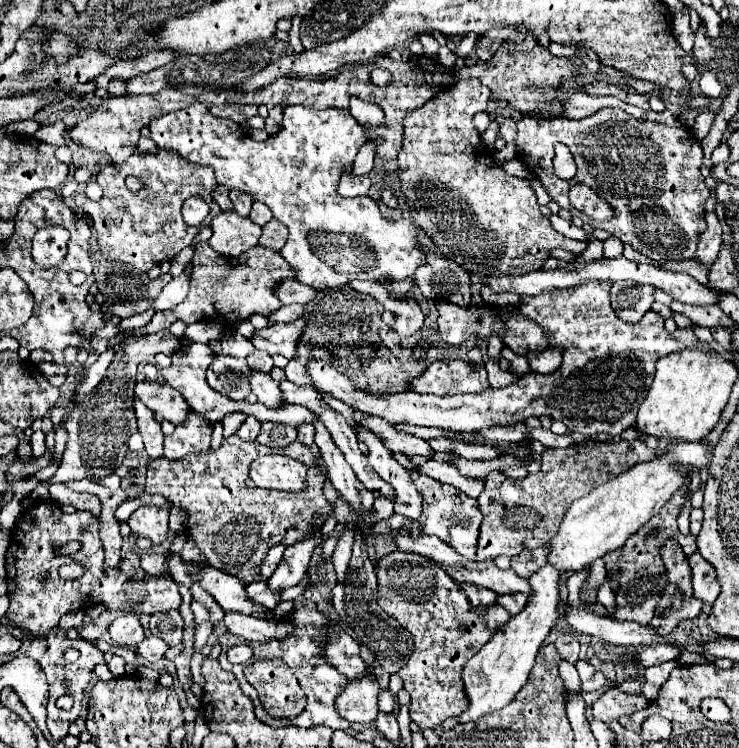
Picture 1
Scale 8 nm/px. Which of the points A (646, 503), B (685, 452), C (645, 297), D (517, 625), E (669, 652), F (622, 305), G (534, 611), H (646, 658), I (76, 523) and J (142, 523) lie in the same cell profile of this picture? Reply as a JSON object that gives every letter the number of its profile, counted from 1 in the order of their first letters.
{"A":1,"B":1,"C":2,"D":3,"E":4,"F":2,"G":3,"H":4,"I":5,"J":6}

